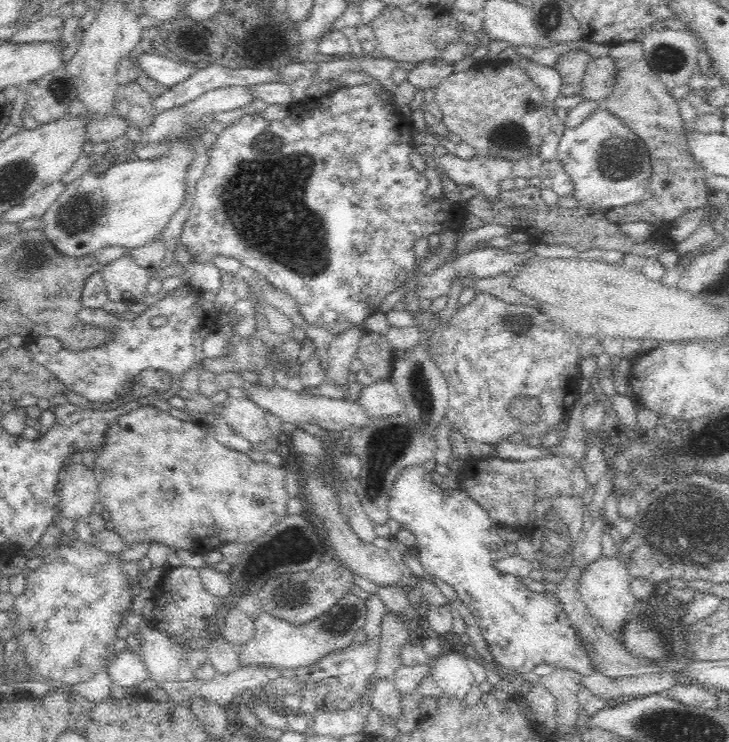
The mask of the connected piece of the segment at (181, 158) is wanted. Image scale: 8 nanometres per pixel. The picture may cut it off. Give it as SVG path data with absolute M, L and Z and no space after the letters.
M200 128L193 130L193 139L184 138L180 132L168 136L168 150L156 160L130 160L122 162L120 153L114 148L98 159L90 172L71 182L58 200L43 214L44 227L41 228L48 241L66 256L82 257L94 255L105 246L124 246L127 249L141 248L152 242L163 240L164 229L172 216L186 202L186 173L194 162L196 142L200 142Z

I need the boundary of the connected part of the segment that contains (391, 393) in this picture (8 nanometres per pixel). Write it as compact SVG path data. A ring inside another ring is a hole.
M391 382L364 387L356 403L370 420L388 418L404 411L403 401Z

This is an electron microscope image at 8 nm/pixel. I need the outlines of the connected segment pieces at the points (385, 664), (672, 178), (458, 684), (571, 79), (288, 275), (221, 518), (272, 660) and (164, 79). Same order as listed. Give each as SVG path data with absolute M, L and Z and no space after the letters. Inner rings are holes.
M385 613L381 622L376 670L362 694L362 701L371 704L371 696L376 692L377 682L392 679L395 672L403 666L401 652L407 642L408 633L402 619L392 613Z
M630 40L611 45L608 58L616 65L616 78L610 96L603 100L601 106L615 114L640 137L648 149L653 168L651 184L642 200L625 207L610 209L606 212L608 220L619 224L646 221L663 226L669 225L686 211L707 208L711 190L706 187L704 176L708 172L690 154L678 101L650 68L644 57L641 41ZM664 180L669 180L671 185L664 188Z
M455 654L437 656L431 666L432 678L439 684L443 694L464 700L471 690L479 686L471 673L468 659Z
M574 50L564 55L557 65L557 71L561 76L561 94L572 96L580 94L580 80L586 70L586 64L593 60L588 52Z
M367 83L341 87L333 95L295 104L291 106L286 118L277 121L266 121L259 113L253 111L224 129L208 152L209 162L205 173L197 180L193 204L180 234L180 244L185 245L187 251L196 256L194 261L196 263L208 263L218 254L238 259L242 265L260 273L260 277L266 278L274 288L290 294L298 303L300 315L308 326L323 328L332 335L339 336L351 327L362 325L379 312L386 296L405 283L408 274L413 271L413 266L419 260L415 254L416 242L428 239L432 234L440 235L447 230L458 232L463 229L463 222L468 214L466 205L452 202L444 194L436 199L426 197L428 179L410 162L409 152L413 145L413 135L413 128L408 124L406 117L401 117L392 110L387 111L372 86ZM290 214L316 214L318 218L306 218L306 216L294 218Z
M146 406L146 408L138 408L138 410L134 410L134 412L126 414L126 416L117 418L105 436L105 443L101 451L96 455L93 471L98 481L99 502L102 502L103 508L110 512L109 520L114 526L113 529L121 538L124 538L128 545L132 542L146 541L150 544L164 544L175 552L186 550L191 553L206 555L230 543L238 543L243 545L243 547L248 546L261 536L264 536L276 523L279 523L284 517L289 515L287 508L290 497L286 490L286 476L290 471L288 466L283 463L274 466L273 464L268 464L265 460L261 462L253 461L248 457L247 453L236 452L216 442L209 435L204 424L192 422L190 419L185 419L175 412L162 412L157 408L148 408Z
M352 593L316 620L303 625L292 625L266 612L255 620L252 638L237 646L238 666L270 667L279 673L316 664L333 652L342 652L355 646L358 632L362 632L367 619L367 606Z
M144 54L138 58L138 68L140 67L147 76L154 78L156 82L164 86L176 86L176 84L187 81L192 74L196 74L196 68L184 66L180 62L168 60L158 54Z

